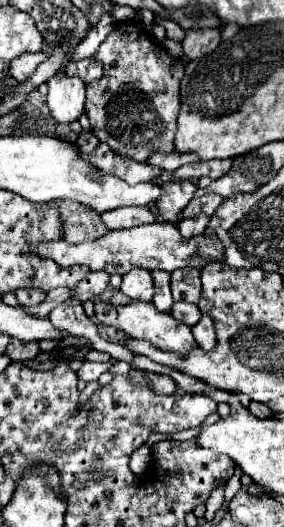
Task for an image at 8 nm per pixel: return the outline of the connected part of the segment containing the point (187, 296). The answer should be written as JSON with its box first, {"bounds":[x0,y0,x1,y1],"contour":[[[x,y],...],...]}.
{"bounds":[171,268,201,304],"contour":[[[179,268],[171,274],[171,292],[173,300],[183,300],[199,304],[201,298],[201,280],[197,268]]]}

